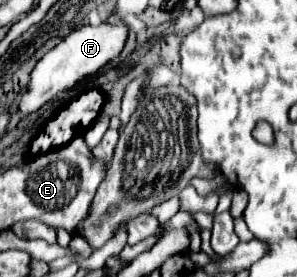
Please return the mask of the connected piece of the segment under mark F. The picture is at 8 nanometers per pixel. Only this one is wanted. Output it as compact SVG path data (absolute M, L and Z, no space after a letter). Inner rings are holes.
M105 20L99 26L91 26L91 24L77 26L67 38L63 38L53 50L49 50L37 62L35 70L31 72L27 92L17 98L19 112L23 116L27 116L29 112L33 112L33 110L41 108L45 102L49 102L55 94L69 90L77 82L81 82L83 78L89 78L95 72L99 72L105 64L109 64L115 56L119 56L125 40L127 40L127 26L125 24L115 24L111 20Z

